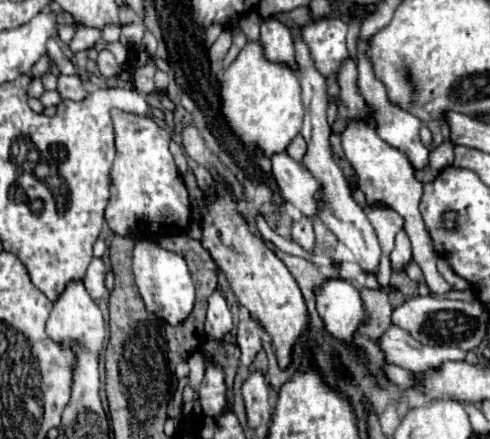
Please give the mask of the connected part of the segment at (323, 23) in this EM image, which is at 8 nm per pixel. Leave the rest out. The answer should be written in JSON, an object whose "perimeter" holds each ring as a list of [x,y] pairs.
{"perimeter":[[[322,18],[302,30],[302,38],[310,46],[312,60],[326,78],[332,78],[338,64],[348,56],[346,32],[348,24],[340,18]]]}

